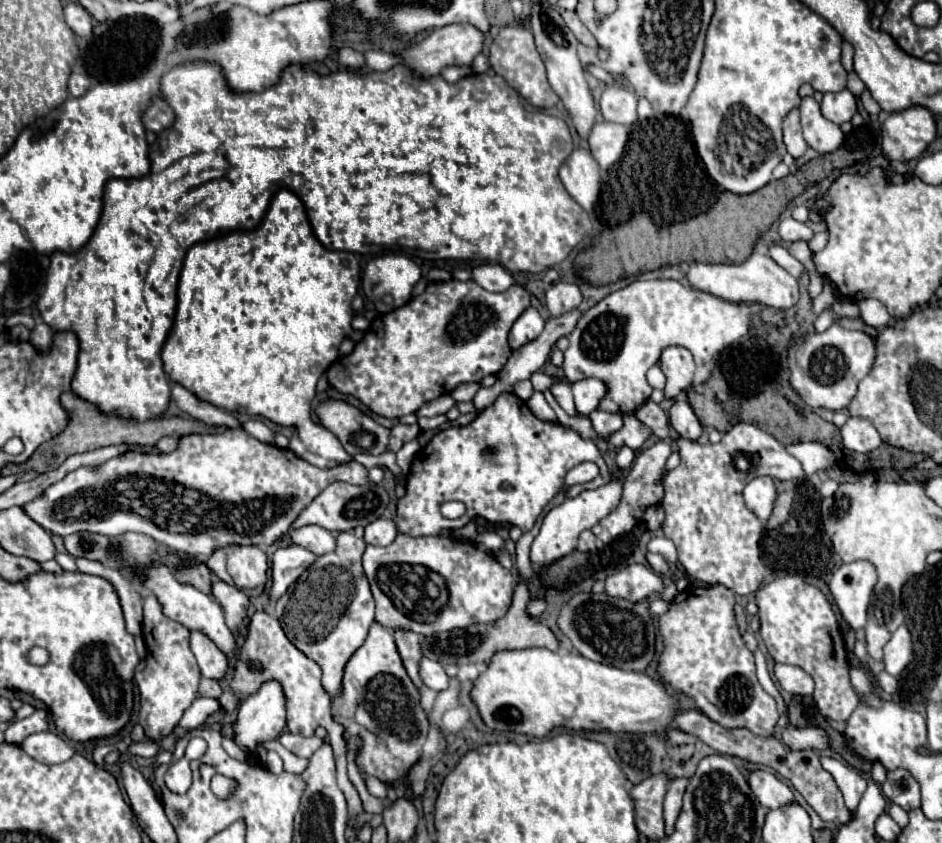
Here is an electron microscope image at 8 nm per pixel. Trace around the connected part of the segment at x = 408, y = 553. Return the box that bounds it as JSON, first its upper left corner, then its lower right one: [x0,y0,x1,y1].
[362,532,514,636]

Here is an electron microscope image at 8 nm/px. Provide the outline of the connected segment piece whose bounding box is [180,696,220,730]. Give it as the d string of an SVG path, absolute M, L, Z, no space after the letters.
M198 696L198 698L192 702L192 706L184 712L184 716L182 716L182 720L180 720L180 726L182 726L184 730L198 728L198 726L202 726L204 720L206 720L212 712L216 712L216 710L220 710L218 700Z

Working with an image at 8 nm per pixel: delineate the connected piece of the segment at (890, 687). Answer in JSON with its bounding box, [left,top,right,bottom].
[878,672,898,694]

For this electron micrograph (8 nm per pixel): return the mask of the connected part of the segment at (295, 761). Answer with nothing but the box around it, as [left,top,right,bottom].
[260,739,308,774]

